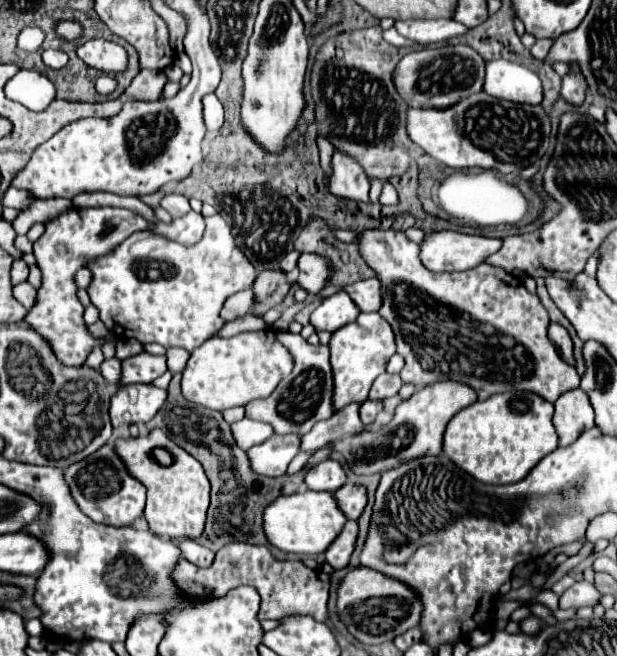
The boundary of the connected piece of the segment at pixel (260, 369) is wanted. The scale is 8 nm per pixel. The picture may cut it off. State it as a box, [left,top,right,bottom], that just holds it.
[182,329,292,411]

